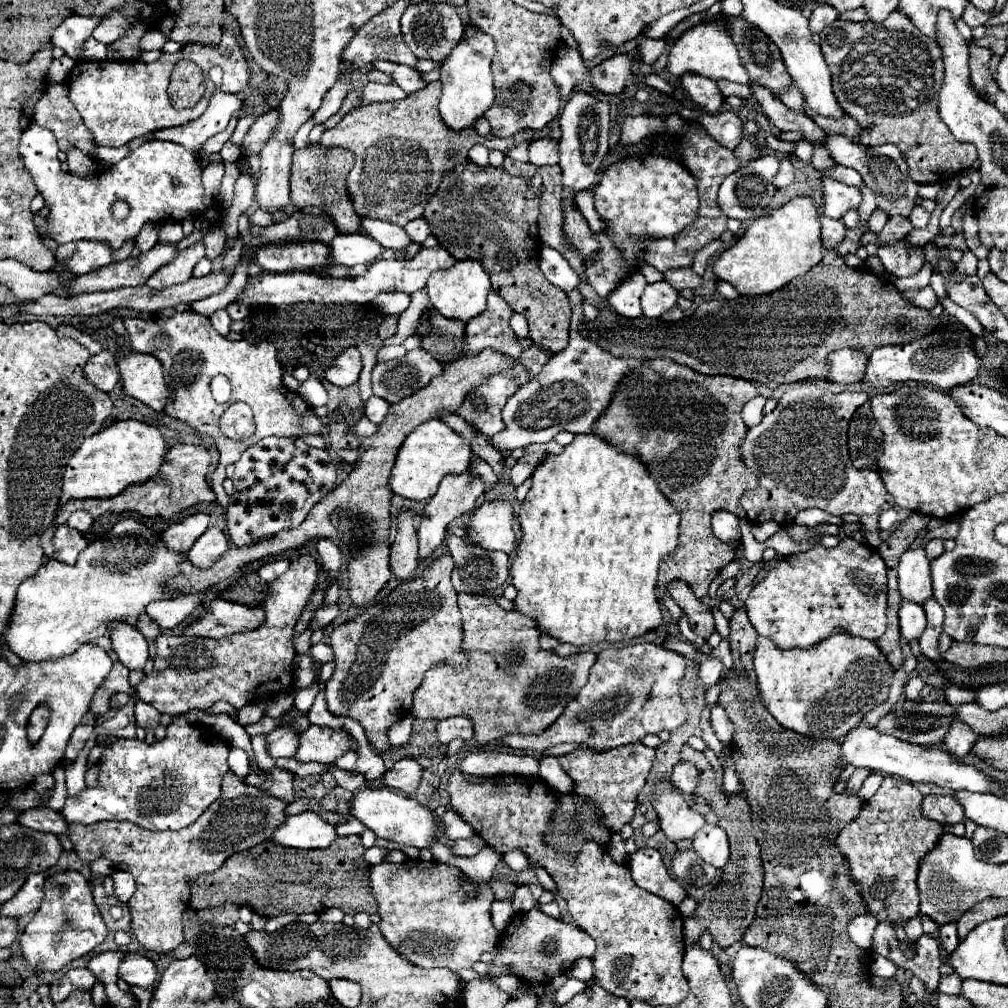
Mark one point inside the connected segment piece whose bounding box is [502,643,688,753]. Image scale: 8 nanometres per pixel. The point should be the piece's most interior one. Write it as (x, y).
(633, 691)

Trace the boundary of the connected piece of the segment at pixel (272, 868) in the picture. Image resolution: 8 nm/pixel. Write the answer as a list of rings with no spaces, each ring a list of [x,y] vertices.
[[[360,835],[340,837],[328,849],[294,849],[294,847],[280,847],[274,841],[264,841],[248,851],[238,851],[224,861],[220,871],[200,875],[190,881],[190,907],[206,909],[216,907],[222,903],[236,903],[244,905],[250,903],[252,911],[264,917],[272,917],[284,909],[298,911],[298,913],[318,913],[326,907],[338,907],[344,913],[358,913],[364,911],[368,915],[376,913],[376,901],[368,891],[368,865],[364,861],[364,845]]]

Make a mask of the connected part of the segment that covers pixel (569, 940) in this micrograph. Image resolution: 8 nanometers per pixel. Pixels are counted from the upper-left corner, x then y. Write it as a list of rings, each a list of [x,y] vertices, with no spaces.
[[[530,909],[526,913],[518,913],[514,921],[508,923],[508,927],[500,935],[500,947],[502,953],[492,961],[492,969],[488,975],[496,977],[500,973],[508,973],[508,965],[512,967],[512,975],[516,975],[522,981],[538,981],[548,983],[558,975],[564,975],[570,965],[576,959],[588,957],[592,959],[596,951],[596,943],[586,931],[578,929],[572,923],[566,923],[562,919],[554,919],[540,909]]]

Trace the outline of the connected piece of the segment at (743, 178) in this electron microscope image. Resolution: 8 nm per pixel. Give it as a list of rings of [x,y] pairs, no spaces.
[[[758,145],[760,149],[760,155],[756,159],[752,159],[746,167],[740,167],[738,171],[734,171],[732,175],[728,175],[722,185],[720,185],[720,191],[718,191],[718,205],[720,209],[724,211],[726,217],[732,217],[732,219],[740,219],[740,221],[746,221],[746,219],[756,219],[762,215],[762,211],[770,205],[774,193],[776,193],[776,187],[774,187],[774,175],[778,173],[778,167],[780,167],[780,161],[776,155],[768,153],[762,145]]]

